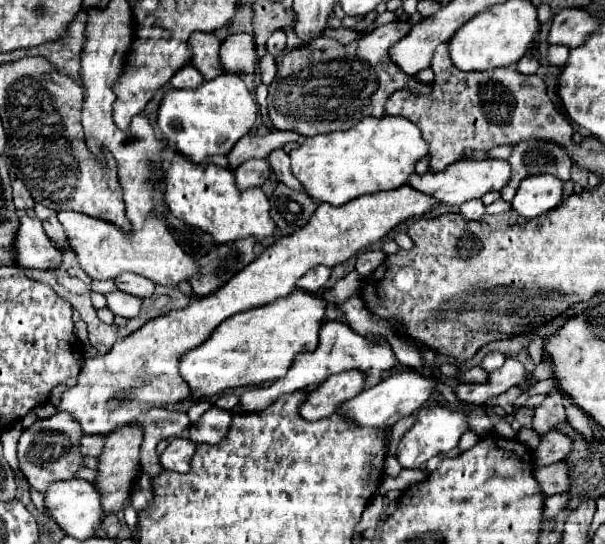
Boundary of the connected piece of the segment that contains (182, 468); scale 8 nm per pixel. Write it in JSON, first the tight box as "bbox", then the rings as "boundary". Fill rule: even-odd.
{"bbox":[160,438,194,472],"boundary":[[[174,438],[170,440],[168,448],[160,454],[160,464],[164,470],[186,472],[190,470],[192,456],[194,456],[194,442],[186,438]]]}

